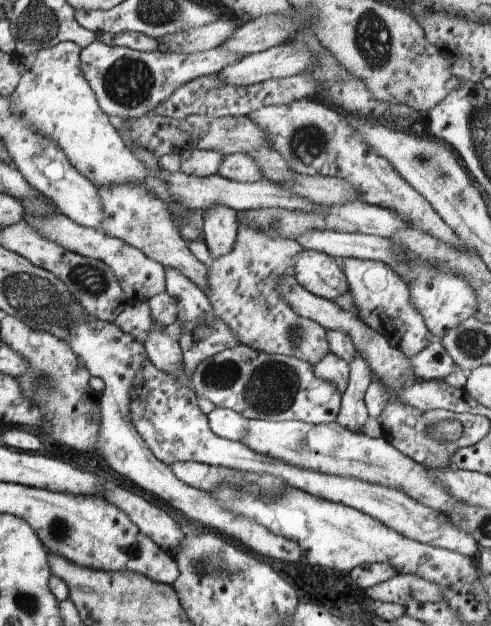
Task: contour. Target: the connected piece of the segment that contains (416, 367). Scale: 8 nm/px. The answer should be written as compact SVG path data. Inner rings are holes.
M433 336L429 345L409 359L413 375L420 381L442 381L457 367L442 348L439 338Z

